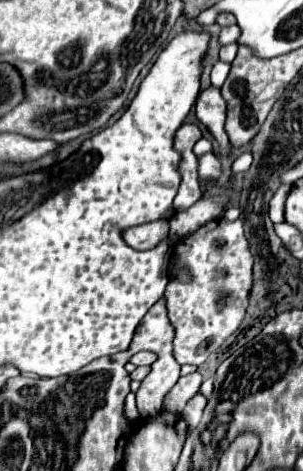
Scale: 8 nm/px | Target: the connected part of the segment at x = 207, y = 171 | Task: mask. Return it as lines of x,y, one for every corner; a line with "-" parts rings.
206,153
202,157
198,157
198,181
200,181
200,189
206,192
206,183
208,181
218,181
222,175
222,167
220,161
214,153

